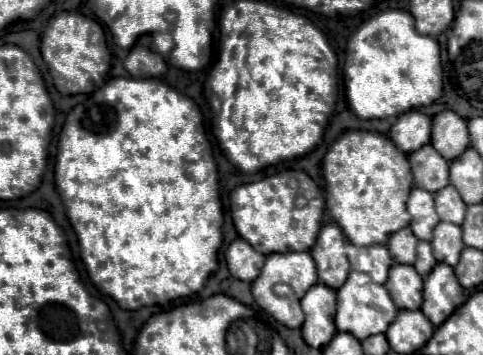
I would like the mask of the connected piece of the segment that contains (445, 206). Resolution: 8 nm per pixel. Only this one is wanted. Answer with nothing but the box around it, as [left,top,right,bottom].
[435,185,467,225]

